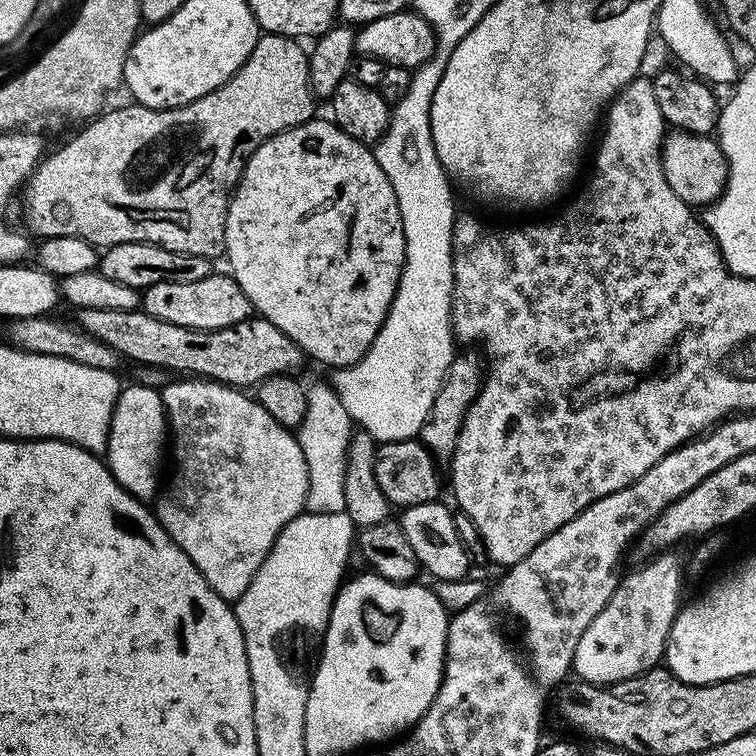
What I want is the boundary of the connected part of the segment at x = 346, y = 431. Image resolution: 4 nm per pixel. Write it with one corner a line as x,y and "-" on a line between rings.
324,381
309,385
306,394
306,414
295,435
307,464
308,494
305,509
312,513
342,512
345,508
343,483
346,450
349,448
354,425
331,383

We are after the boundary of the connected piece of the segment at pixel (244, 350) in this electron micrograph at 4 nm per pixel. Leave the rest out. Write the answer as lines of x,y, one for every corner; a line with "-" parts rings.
79,309
78,316
79,327
106,342
125,361
133,360
136,366
163,368
169,374
227,384
237,390
251,389
271,375
295,373
295,368
306,360
296,343
286,338
274,322
263,318
249,318
225,328
198,330
162,322
162,318
154,318
143,310

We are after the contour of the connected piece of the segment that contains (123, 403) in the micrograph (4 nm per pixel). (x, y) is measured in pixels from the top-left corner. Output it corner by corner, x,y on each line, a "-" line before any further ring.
133,382
129,388
128,385
121,387
108,431
106,463
116,481
137,500
152,502
157,499
162,484
160,459
163,456
165,459
168,435
168,417
164,411
163,395
157,389
139,382

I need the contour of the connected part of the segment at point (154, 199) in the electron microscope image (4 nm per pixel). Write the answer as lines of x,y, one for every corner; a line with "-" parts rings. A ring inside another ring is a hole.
261,35
260,41
254,46
252,56
229,78
210,94
198,98
181,108
148,108
144,104
128,102
125,108
116,108
113,112
105,111
91,122
85,123
84,128
73,140
68,140
57,152
43,157
32,170
23,189
24,216
28,219
29,233
37,232
40,238
52,236
73,236
84,239
95,246
111,246
122,242
150,242
162,246
166,250
174,250
182,254
198,254
209,258
223,257
226,242
226,218
228,217
228,201
240,182
240,175
244,172
246,162
272,136
285,132
287,128
296,128
299,124
306,124
313,119
312,83
308,77
308,52
300,49
295,39
290,36

